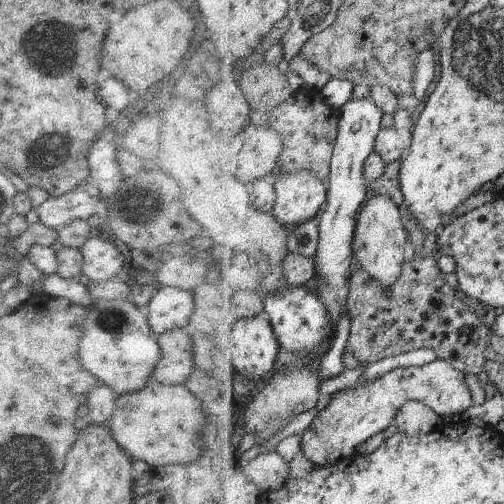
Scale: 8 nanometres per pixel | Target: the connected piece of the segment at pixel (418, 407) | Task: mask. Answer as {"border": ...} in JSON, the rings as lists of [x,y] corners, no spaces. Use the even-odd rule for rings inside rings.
{"border":[[[410,401],[397,414],[396,424],[400,432],[415,435],[427,435],[443,426],[440,416],[431,406],[420,401]]]}

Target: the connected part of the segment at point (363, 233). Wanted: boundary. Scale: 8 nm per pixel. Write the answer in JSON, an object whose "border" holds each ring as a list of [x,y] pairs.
{"border":[[[378,195],[365,204],[358,220],[354,243],[356,263],[364,271],[368,271],[376,281],[380,281],[382,286],[389,289],[399,281],[406,266],[406,244],[409,233],[402,222],[400,208],[391,197]]]}

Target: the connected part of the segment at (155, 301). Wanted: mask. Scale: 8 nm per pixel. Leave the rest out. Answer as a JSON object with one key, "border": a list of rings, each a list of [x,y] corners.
{"border":[[[159,286],[159,291],[148,303],[148,326],[156,338],[163,332],[187,328],[194,316],[197,300],[193,291]]]}

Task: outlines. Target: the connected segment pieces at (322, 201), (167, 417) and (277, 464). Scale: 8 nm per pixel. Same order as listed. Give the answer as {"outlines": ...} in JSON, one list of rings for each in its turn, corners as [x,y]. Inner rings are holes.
{"outlines":[[[[279,169],[274,175],[274,181],[277,185],[275,217],[282,226],[290,224],[296,229],[316,219],[323,212],[329,197],[329,189],[324,186],[324,181],[321,181],[313,171],[304,170],[304,172],[300,173],[280,171]]],[[[150,380],[137,393],[117,397],[115,409],[107,425],[112,438],[131,456],[153,467],[190,466],[203,453],[203,431],[208,415],[201,400],[185,385],[163,385]]],[[[266,452],[254,460],[244,460],[240,474],[248,481],[254,481],[262,490],[280,490],[290,476],[291,461],[287,461],[279,452]]]]}

